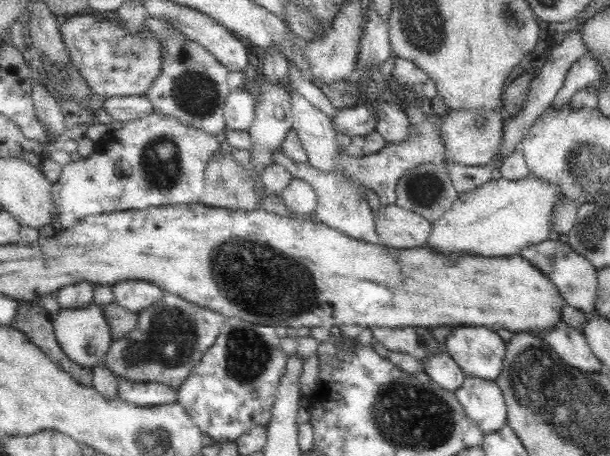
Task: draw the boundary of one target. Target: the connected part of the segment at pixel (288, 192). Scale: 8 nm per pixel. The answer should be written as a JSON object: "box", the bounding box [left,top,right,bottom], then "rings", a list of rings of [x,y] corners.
{"box":[280,178,318,219],"rings":[[[292,178],[290,184],[281,193],[280,198],[288,211],[300,219],[312,215],[318,202],[316,190],[299,178]]]}

